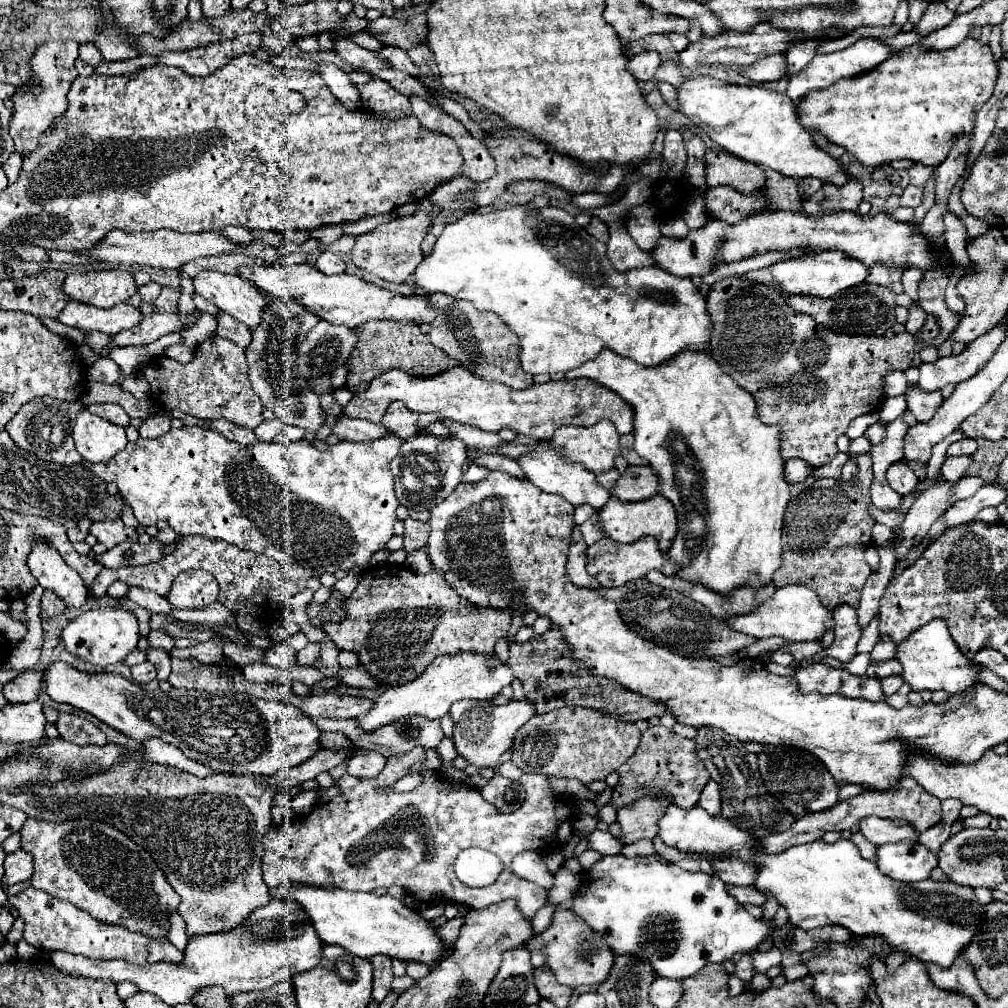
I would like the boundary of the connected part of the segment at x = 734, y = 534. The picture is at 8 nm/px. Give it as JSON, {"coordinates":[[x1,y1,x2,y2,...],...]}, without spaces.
{"coordinates":[[599,351,595,359,567,371,565,377,593,379,615,391,633,407,633,447,653,465,661,479,659,493,667,497,677,511,677,537,669,547,671,559,679,565,677,575,699,581,725,595,743,585,763,587,771,583,775,569,781,565,781,527,789,501,789,485,783,479,779,427,761,423,755,411,755,399,739,389,705,351,699,351,699,355,683,351,683,355,675,355,675,359,663,363,663,367,639,367,633,359,623,359,613,351]]}

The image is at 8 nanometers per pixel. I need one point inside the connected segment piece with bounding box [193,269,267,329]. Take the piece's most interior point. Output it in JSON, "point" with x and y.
{"point":[240,298]}

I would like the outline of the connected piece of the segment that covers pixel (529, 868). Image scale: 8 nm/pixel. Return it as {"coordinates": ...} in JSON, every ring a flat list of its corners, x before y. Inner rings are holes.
{"coordinates":[[525,851,525,853,517,855,511,863,511,869,515,875,535,881,537,885,541,885,545,889,553,887,553,873,545,865,545,855,537,853,537,851]]}

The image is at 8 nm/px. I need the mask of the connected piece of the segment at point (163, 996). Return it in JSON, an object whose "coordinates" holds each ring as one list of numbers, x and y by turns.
{"coordinates":[[271,899,265,907,255,909,251,915,247,915,247,919,243,921,241,927,235,927,231,931,223,931,223,933,211,933,211,935,195,935,195,939,189,937,189,943,183,951,183,961,181,963,167,963,167,961,159,961,153,965,131,965,131,963,123,963,119,959,113,961,94,960,82,955,71,955,71,953,61,953,55,951,51,953,51,963,63,971,63,973,75,973,76,977,83,978,107,978,113,979,115,983,119,981,131,981,139,987,139,991,147,991,157,995,161,1001,165,1001,167,1005,175,1007,177,1003,193,1003,195,995,201,989,207,987,223,987,225,995,235,997,239,993,249,993,249,991,263,991,273,987,275,983,287,979,287,977,295,977,303,971,309,971,311,967,315,967,321,959,321,939,317,937,315,929,311,927,309,917,303,913,303,909,293,901,293,899]]}

